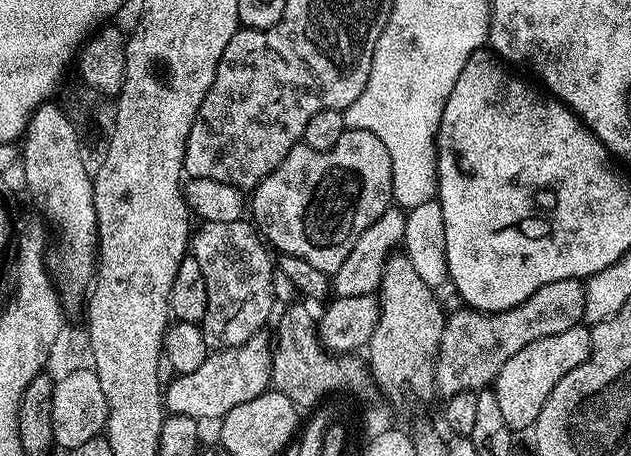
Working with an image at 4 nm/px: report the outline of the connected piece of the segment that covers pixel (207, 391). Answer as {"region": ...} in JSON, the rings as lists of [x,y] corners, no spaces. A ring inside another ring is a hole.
{"region":[[[259,332],[239,347],[210,352],[203,367],[174,376],[174,381],[163,389],[166,410],[170,414],[182,413],[198,419],[220,419],[231,407],[239,407],[239,403],[247,403],[247,399],[255,399],[266,392],[273,380],[273,347],[270,338],[265,336],[264,332]]]}

